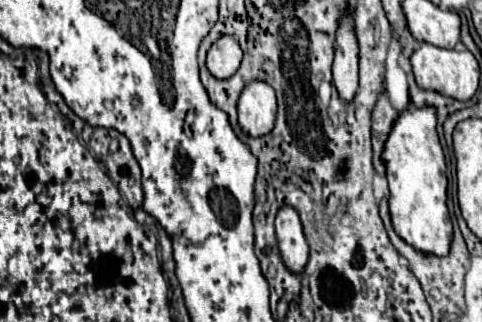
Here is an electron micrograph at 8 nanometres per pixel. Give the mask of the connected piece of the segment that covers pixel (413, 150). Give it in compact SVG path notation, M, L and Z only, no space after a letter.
M409 105L403 109L385 141L381 159L387 171L389 211L397 235L417 251L447 255L453 231L447 211L447 165L437 135L435 107L427 105L417 109Z

